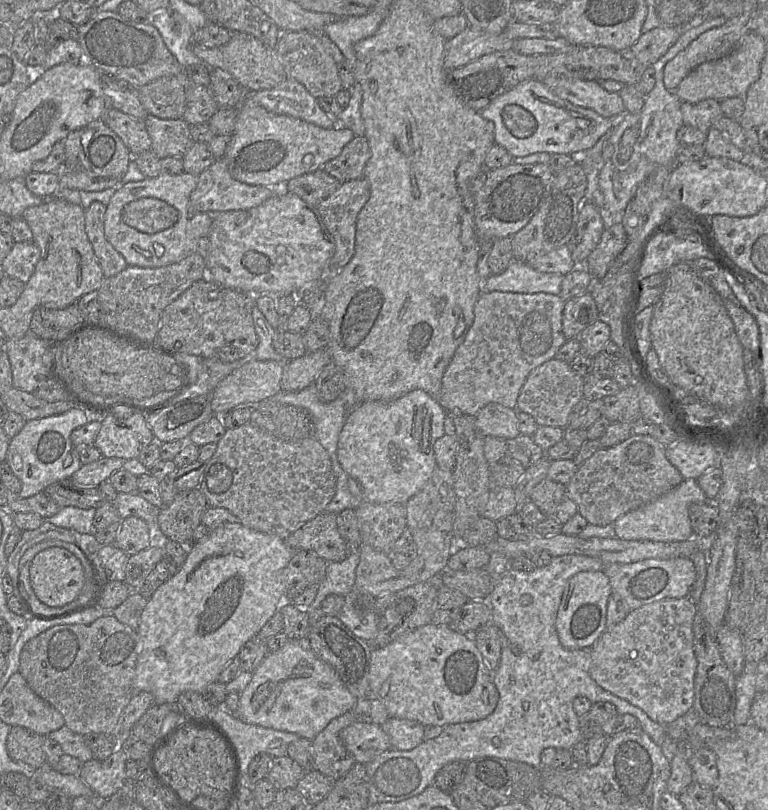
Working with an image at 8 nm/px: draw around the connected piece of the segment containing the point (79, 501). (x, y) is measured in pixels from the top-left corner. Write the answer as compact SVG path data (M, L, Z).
M70 478L49 485L43 492L60 508L73 506L97 509L106 502L98 486L79 485Z

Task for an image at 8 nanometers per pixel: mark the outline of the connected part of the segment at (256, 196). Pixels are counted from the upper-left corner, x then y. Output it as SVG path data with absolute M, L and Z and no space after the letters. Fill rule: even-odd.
M218 158L211 166L198 175L196 188L190 195L190 213L220 213L250 209L261 205L279 189L283 188L250 185L234 179L228 170L225 160Z

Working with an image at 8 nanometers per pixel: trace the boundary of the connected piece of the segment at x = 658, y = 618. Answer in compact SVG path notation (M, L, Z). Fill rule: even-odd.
M665 598L631 610L622 621L605 629L590 648L591 677L604 690L642 709L654 722L671 724L694 705L697 659L693 621L697 611L697 604L690 598Z

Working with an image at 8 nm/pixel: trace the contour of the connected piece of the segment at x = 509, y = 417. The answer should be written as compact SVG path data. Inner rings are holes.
M489 403L476 414L475 426L484 437L511 440L520 435L517 420L518 410L499 403Z

